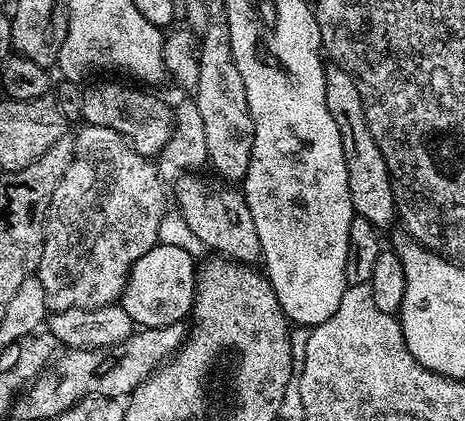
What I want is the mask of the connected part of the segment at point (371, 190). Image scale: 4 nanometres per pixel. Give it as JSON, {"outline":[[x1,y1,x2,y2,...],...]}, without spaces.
{"outline":[[331,66,325,74,325,86,329,114,333,114,333,122,337,122,341,130,341,150,345,154,345,170,349,170,349,198,353,202,355,215,383,230,391,219,396,219,395,195,391,189,389,166,369,130,369,122,365,122,365,106,355,79,344,68]]}

